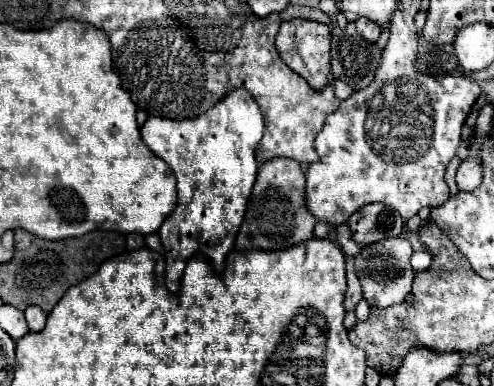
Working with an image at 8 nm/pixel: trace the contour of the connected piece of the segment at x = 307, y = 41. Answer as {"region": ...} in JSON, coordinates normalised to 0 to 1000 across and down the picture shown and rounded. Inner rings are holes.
{"region":[[[611,47],[571,57],[559,88],[559,130],[579,171],[636,223],[636,233],[656,233],[676,212],[676,192],[668,192],[668,73],[660,62]]]}

